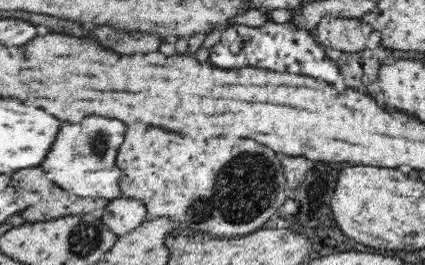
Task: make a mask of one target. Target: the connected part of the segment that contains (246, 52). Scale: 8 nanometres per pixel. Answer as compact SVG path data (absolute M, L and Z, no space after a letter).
M270 19L261 27L245 24L229 26L222 32L219 42L209 49L208 62L223 70L254 67L316 77L333 85L340 77L338 62L325 54L315 35L297 28L293 22L275 23Z

